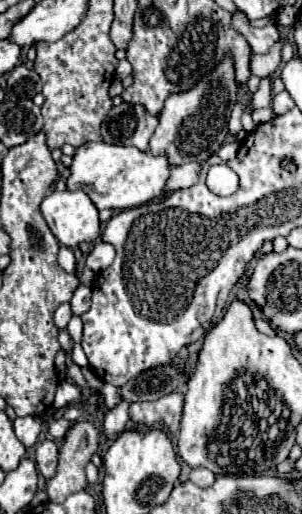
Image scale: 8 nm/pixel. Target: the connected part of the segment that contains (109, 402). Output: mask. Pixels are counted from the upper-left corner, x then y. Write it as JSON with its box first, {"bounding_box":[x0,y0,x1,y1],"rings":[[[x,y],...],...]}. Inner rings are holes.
{"bounding_box":[101,383,122,409],"rings":[[[104,383],[101,392],[104,395],[104,403],[109,409],[113,409],[122,401],[119,397],[119,389],[109,383]]]}

